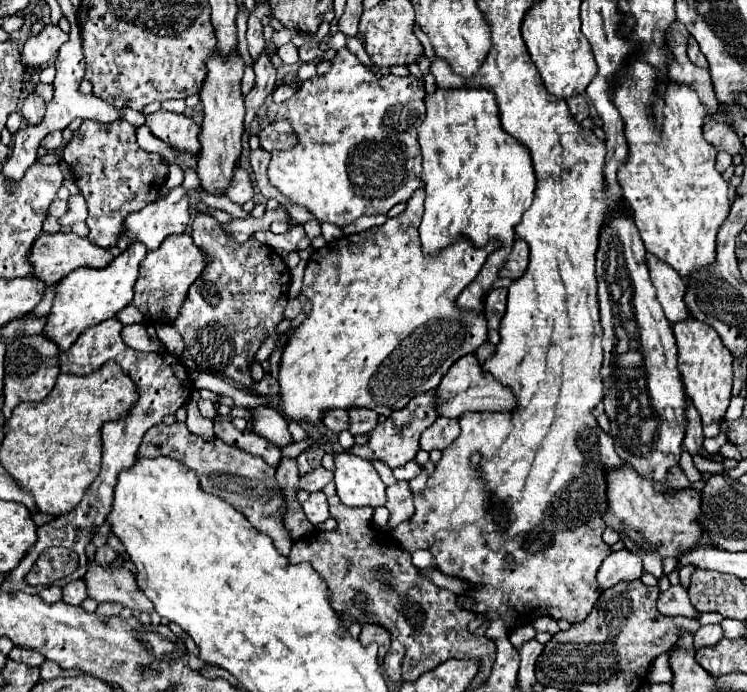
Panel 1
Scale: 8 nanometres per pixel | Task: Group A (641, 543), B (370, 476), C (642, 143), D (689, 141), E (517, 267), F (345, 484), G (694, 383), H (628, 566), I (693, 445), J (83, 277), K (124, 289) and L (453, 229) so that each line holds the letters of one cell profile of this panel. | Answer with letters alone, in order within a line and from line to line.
A
B F
C D
E
G
H
I
J K
L

